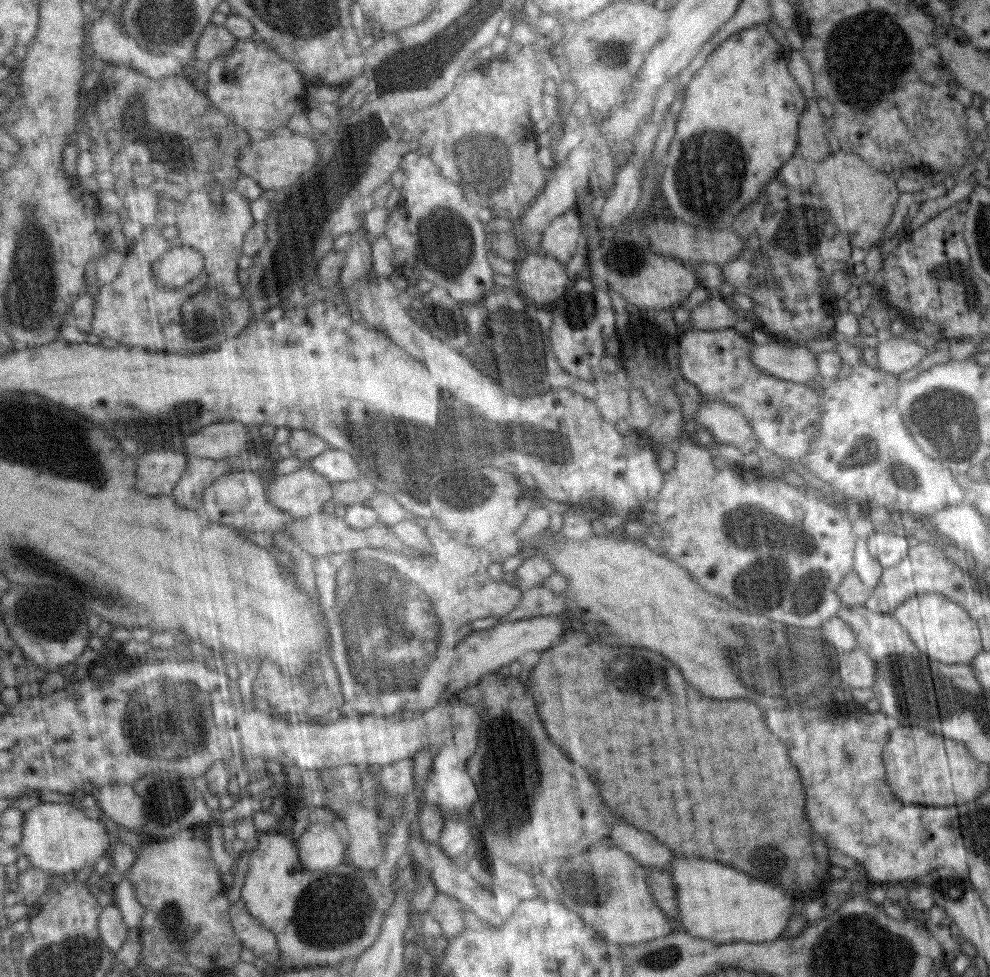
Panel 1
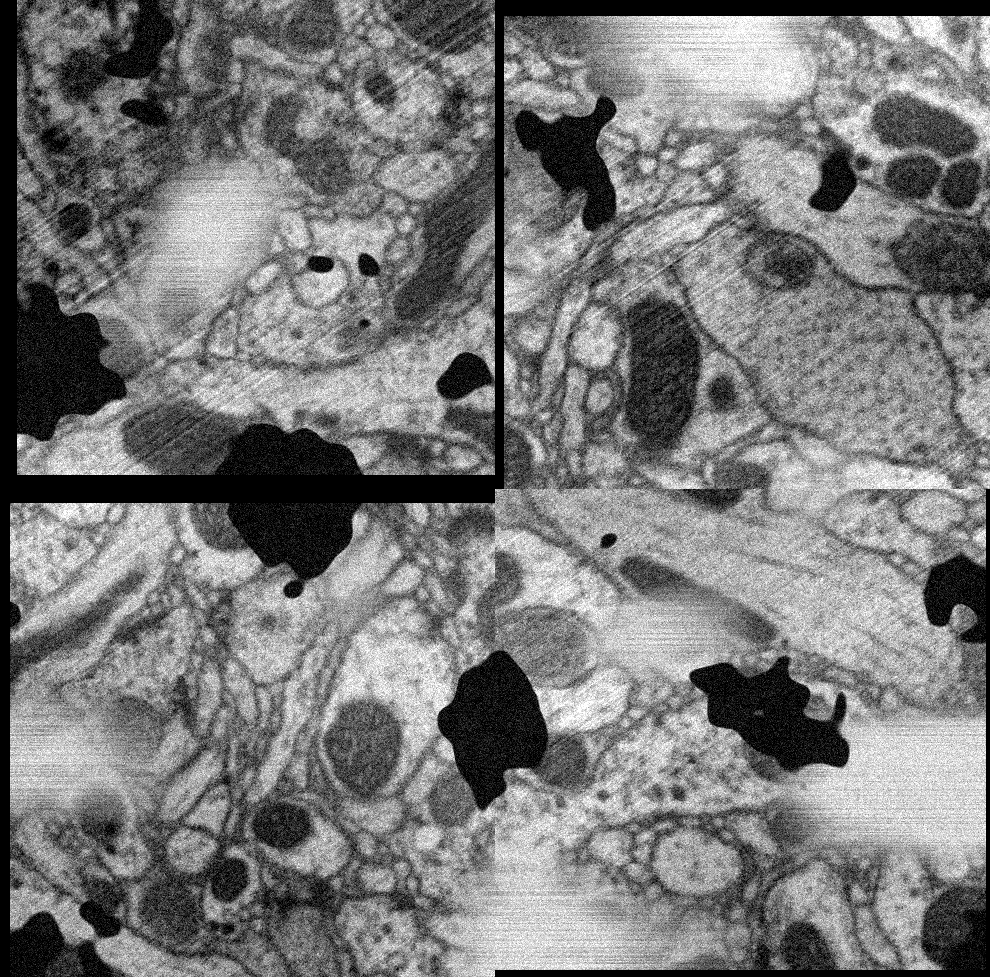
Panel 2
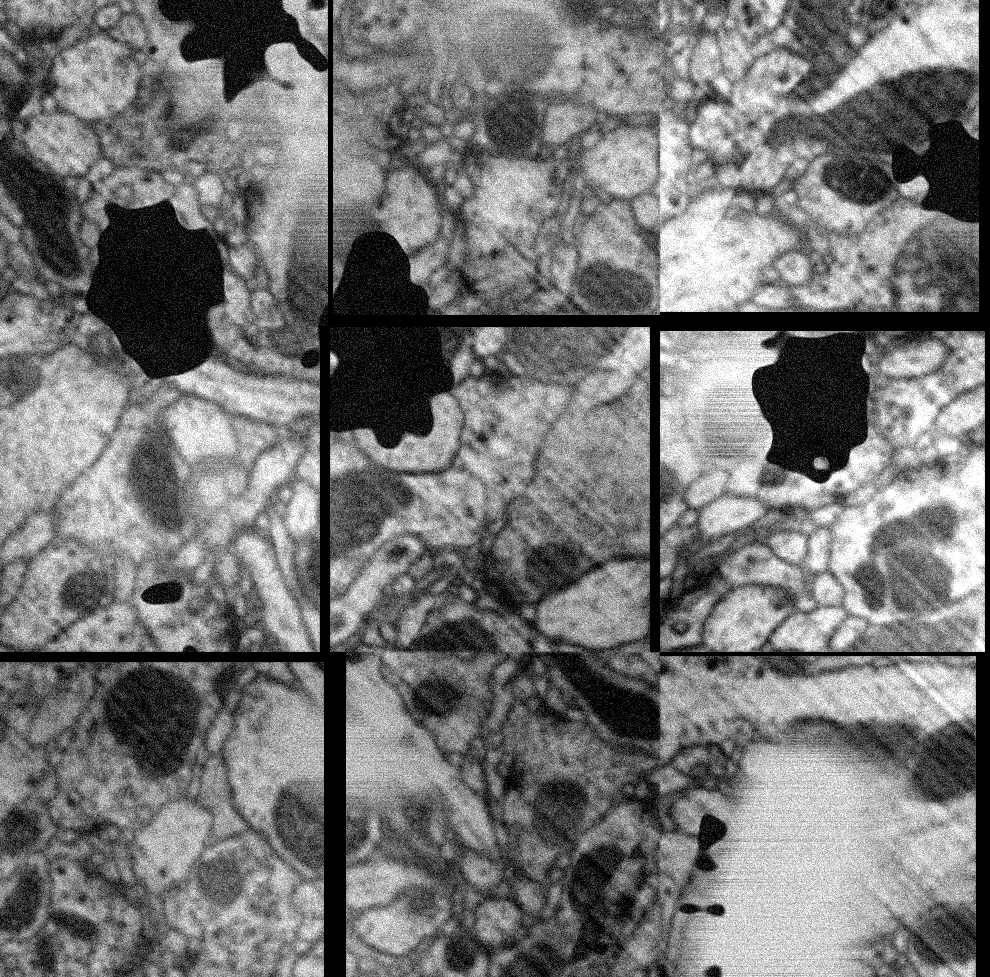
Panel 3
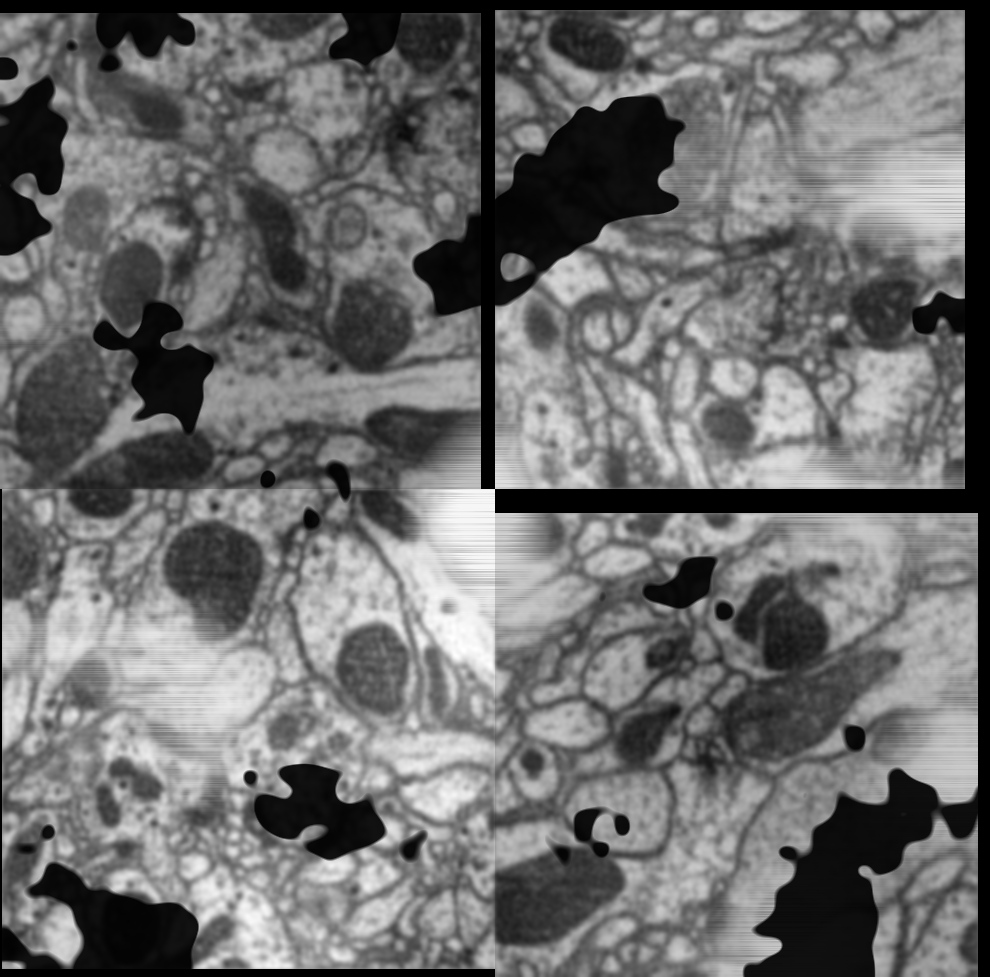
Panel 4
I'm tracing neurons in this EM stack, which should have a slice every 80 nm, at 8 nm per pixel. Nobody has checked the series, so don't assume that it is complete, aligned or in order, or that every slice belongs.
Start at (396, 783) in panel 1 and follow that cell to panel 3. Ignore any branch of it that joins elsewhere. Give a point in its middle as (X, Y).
(252, 437)

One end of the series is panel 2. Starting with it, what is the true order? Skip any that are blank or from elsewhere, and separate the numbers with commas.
2, 1, 3, 4

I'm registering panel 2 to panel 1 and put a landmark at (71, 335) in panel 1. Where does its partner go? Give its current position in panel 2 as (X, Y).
(221, 349)

